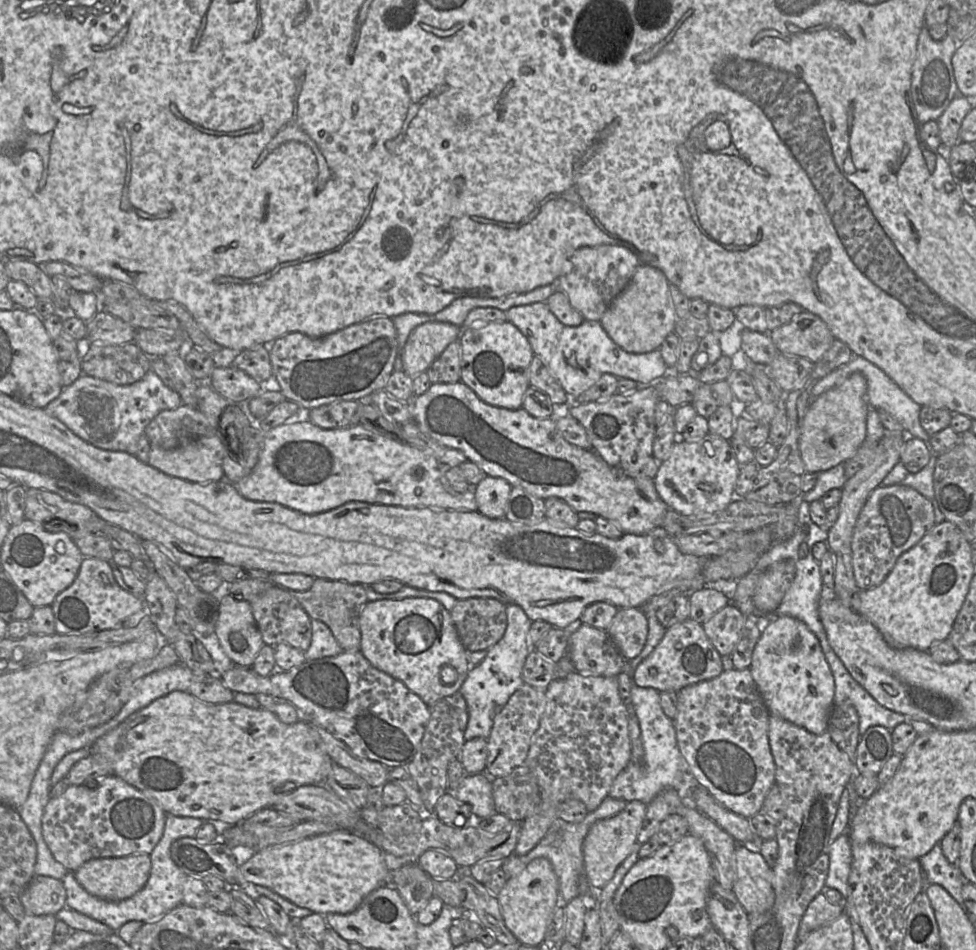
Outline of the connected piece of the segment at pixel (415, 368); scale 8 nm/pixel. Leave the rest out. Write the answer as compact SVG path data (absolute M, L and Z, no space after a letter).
M426 322L409 335L402 354L403 372L411 378L425 372L447 346L458 340L462 327L445 322Z

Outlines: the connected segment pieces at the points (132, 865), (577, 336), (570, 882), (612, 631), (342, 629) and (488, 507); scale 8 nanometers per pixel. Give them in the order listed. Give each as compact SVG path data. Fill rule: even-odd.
M146 853L123 857L94 858L74 871L77 882L91 895L108 901L132 897L146 884L151 870L151 859Z
M546 302L513 306L505 314L506 319L527 338L534 355L569 395L569 407L575 405L575 399L594 385L603 374L612 374L618 379L632 379L638 383L639 388L661 377L668 367L660 349L647 353L626 352L607 335L599 321L585 319L579 326L564 325L550 311Z
M606 797L599 807L593 812L588 812L580 823L561 823L562 842L559 846L544 845L540 842L526 855L518 856L512 854L503 865L507 879L520 873L532 860L536 858L546 858L553 866L554 872L559 882L559 896L561 904L566 904L573 898L579 896L579 880L584 874L583 842L591 826L599 820L608 819L621 812L628 802L621 799Z
M640 607L618 609L606 632L623 658L630 661L645 645L648 633L646 615Z
M316 578L311 588L307 591L291 592L311 619L321 621L329 627L343 651L360 651L361 633L359 629L359 617L362 607L368 602L366 588L367 586L360 584L349 584L343 581Z
M486 476L474 487L477 511L490 519L504 518L511 490L506 480Z

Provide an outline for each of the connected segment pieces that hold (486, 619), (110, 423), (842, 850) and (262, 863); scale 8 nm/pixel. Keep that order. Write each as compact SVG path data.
M493 598L458 600L450 615L468 653L487 651L503 637L507 627L506 605Z
M149 370L141 380L130 385L116 385L81 374L71 385L63 387L60 395L44 410L97 448L135 455L139 438L147 425L160 412L177 409L180 405L180 395L167 387L153 370Z
M844 833L829 845L829 868L825 880L825 888L839 891L844 899L848 897L851 863L851 840L848 834Z
M345 830L316 835L295 843L268 846L240 864L239 870L249 887L265 886L293 904L320 915L351 913L370 892L381 885L391 885L389 858L383 850L356 833Z

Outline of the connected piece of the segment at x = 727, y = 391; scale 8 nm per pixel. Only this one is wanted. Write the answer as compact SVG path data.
M726 380L701 383L691 402L698 415L709 418L717 408L734 402L734 395Z

